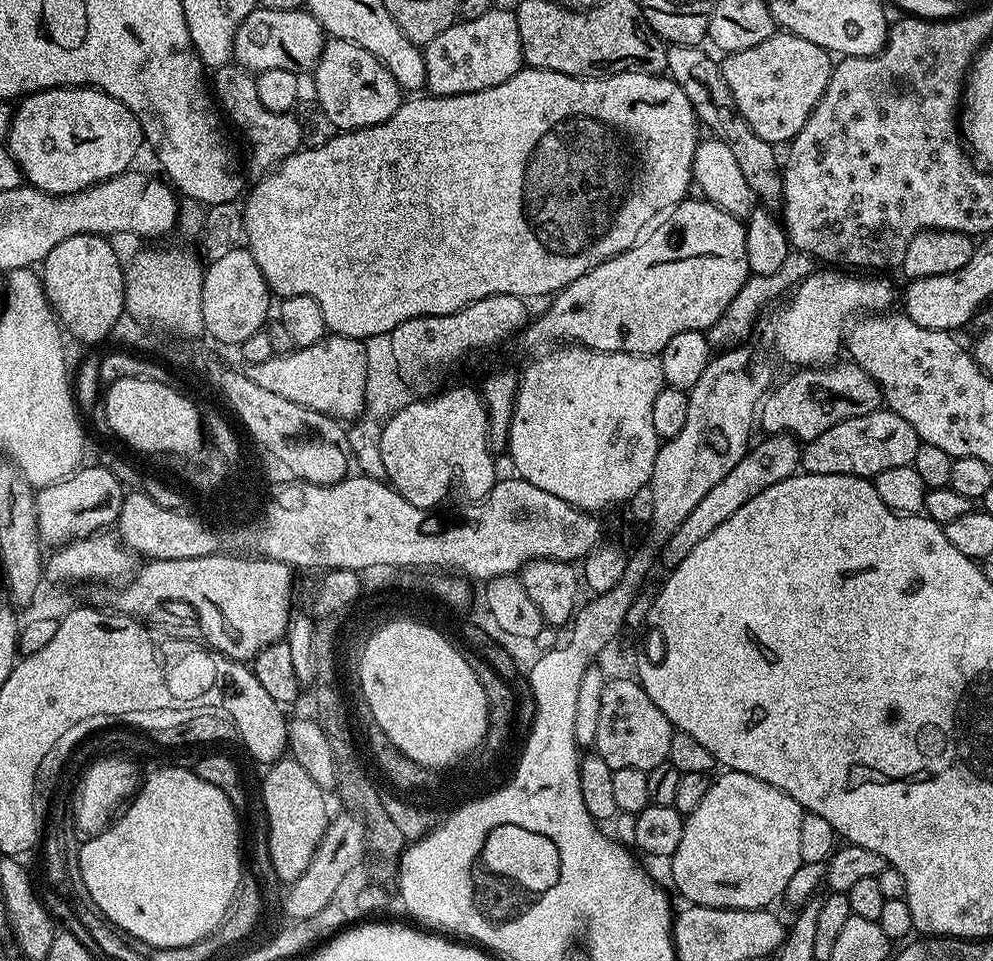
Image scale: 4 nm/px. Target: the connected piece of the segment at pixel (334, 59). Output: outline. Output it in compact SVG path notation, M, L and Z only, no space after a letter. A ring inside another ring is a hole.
M329 39L314 69L316 100L336 130L369 128L386 122L402 103L400 84L374 54L349 40Z

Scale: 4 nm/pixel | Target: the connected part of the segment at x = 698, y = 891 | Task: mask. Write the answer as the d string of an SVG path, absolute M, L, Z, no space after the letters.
M727 770L721 771L721 773L721 776L717 780L713 779L709 783L708 789L706 790L706 798L702 798L701 804L684 821L682 842L678 842L678 850L674 850L674 854L670 858L670 864L672 864L672 880L676 883L677 890L688 899L685 901L689 905L701 904L707 908L767 909L787 890L788 883L796 876L796 871L801 871L802 865L800 855L798 854L798 829L802 826L802 818L804 817L805 811L798 802L794 802L794 798L790 798L790 794L786 794L782 790L778 790L774 786L770 786L766 782L754 778L750 774L730 772Z

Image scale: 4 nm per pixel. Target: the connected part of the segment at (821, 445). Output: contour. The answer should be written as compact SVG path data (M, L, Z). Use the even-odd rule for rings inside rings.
M877 410L858 418L846 418L838 422L838 426L830 426L826 434L818 434L818 438L807 441L800 453L800 468L810 474L846 474L874 478L882 474L882 470L912 465L921 442L914 426L910 426L906 418L887 410Z

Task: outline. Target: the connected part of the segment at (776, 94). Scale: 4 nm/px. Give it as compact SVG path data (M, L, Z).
M777 30L770 38L766 38L766 42L758 42L758 46L750 50L729 52L723 59L719 61L720 73L728 87L727 95L732 96L745 120L743 123L751 128L754 135L773 146L787 145L800 133L802 126L806 126L814 106L818 106L830 82L834 67L833 57L825 48L787 30Z

